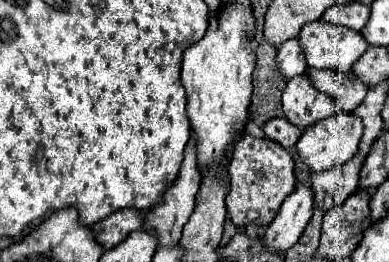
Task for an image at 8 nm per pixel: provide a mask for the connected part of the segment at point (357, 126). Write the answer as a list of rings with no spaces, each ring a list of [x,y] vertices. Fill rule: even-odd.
[[[333,114],[327,120],[319,120],[319,122],[307,126],[303,130],[299,142],[295,144],[295,150],[299,154],[299,160],[311,172],[321,172],[321,170],[329,170],[329,168],[341,166],[347,160],[351,160],[351,156],[355,156],[355,152],[357,152],[361,134],[363,134],[363,124],[357,116],[353,116],[353,114]]]

